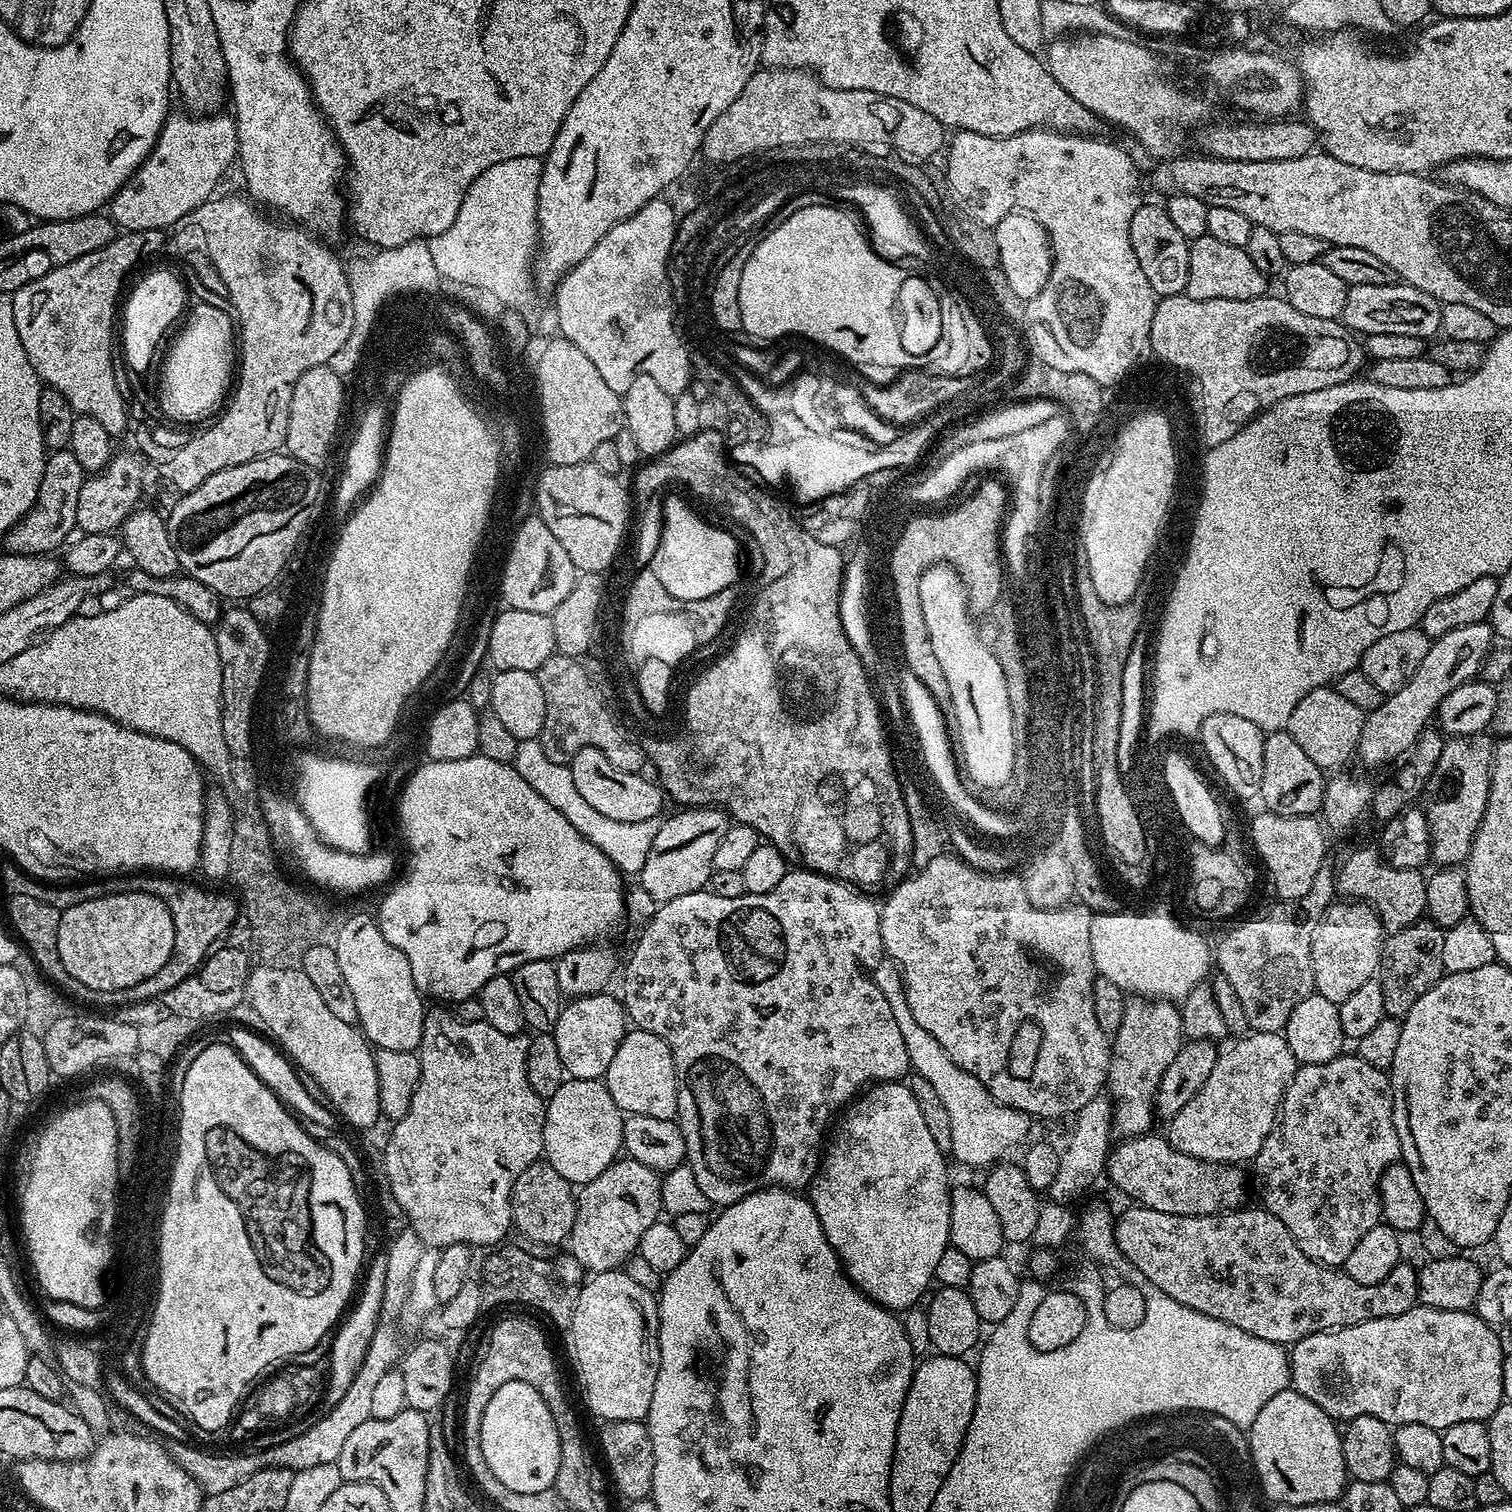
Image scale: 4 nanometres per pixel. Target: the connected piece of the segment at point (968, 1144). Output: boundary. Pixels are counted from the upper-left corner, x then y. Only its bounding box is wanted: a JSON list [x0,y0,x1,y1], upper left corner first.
[874,962,1034,1168]

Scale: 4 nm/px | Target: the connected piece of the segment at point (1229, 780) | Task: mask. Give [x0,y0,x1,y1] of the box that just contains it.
[1198,714,1265,797]

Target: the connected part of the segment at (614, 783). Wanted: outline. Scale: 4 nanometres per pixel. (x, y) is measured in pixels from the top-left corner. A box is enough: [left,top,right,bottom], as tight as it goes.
[570,748,665,822]

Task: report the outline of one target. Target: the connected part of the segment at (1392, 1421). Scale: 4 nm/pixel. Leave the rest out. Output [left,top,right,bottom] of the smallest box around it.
[1288,1306,1506,1430]

